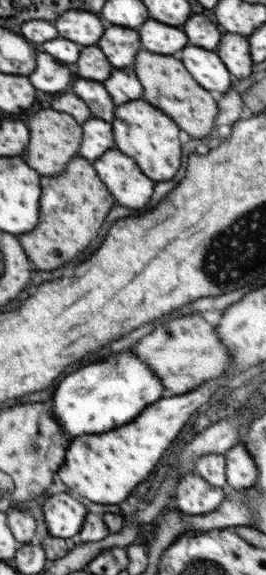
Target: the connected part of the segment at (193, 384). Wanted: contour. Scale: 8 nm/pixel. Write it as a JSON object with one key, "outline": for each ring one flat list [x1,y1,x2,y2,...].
{"outline":[[192,312,181,318,172,319,157,326,150,334,139,339,133,347,136,356,153,369,155,378,161,380,165,390,175,395,187,394,213,379,225,375,230,370,232,360,230,350,222,343,212,326,198,312]]}

